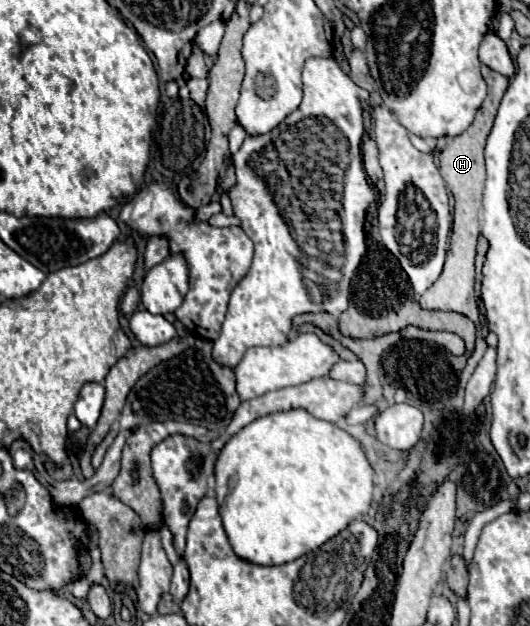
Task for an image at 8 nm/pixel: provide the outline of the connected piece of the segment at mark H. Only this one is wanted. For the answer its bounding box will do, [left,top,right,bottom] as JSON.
[419,66,509,324]

